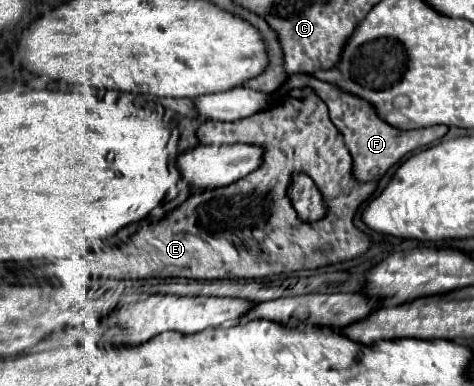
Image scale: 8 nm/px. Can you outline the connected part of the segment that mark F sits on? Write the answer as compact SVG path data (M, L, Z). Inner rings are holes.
M291 75L283 85L283 89L299 89L299 87L311 87L327 105L333 125L341 131L341 135L345 137L347 147L351 151L351 157L353 157L351 171L355 175L355 181L365 181L365 183L379 181L387 173L387 169L391 169L401 157L405 157L407 153L411 153L419 147L425 147L425 145L441 139L447 133L445 125L435 125L435 127L427 127L427 129L413 129L413 131L399 131L395 127L389 127L387 123L383 123L375 115L375 109L367 101L363 101L355 95L349 95L345 91L339 91L337 87L333 87L329 83L315 79L313 75Z

